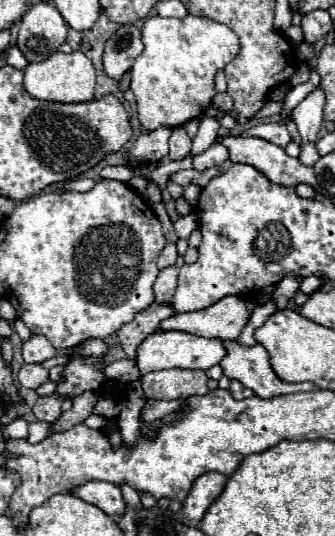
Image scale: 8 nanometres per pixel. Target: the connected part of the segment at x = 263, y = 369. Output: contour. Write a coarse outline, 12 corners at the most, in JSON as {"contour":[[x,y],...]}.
{"contour":[[226,341],[222,369],[258,397],[316,391],[282,381],[262,345]]}

